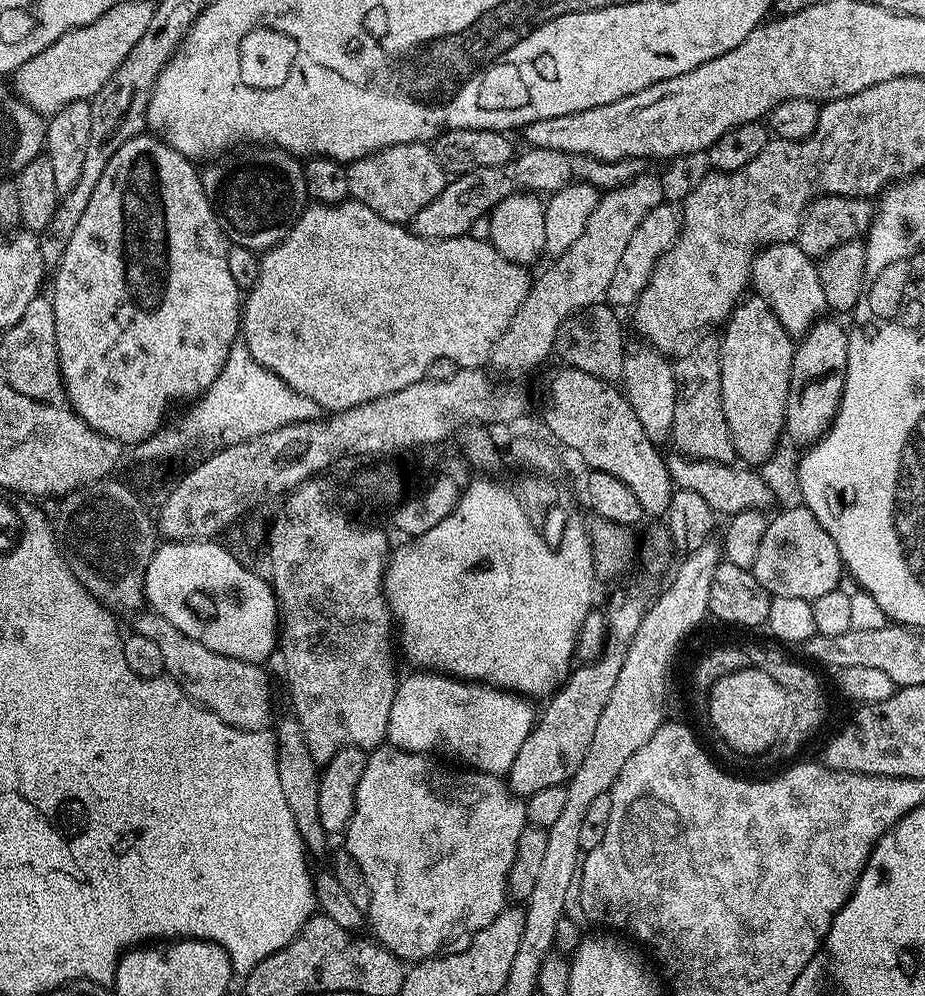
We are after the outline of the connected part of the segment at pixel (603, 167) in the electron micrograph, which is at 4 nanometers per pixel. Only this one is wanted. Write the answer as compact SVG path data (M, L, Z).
M529 147L528 152L517 155L503 168L479 168L477 172L461 172L445 183L442 194L422 206L418 214L410 221L410 227L416 236L427 240L445 240L467 236L475 229L479 220L488 213L502 198L511 192L531 192L533 194L551 194L562 190L567 184L587 182L597 190L620 188L638 175L638 168L630 160L595 160L592 156L572 156L562 150L542 150Z

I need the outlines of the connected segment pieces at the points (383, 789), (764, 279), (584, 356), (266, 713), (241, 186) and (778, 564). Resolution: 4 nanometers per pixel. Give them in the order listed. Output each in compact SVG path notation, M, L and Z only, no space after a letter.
M381 746L373 748L368 752L368 765L366 770L362 774L362 782L358 782L358 790L356 791L356 797L354 798L354 814L350 818L348 827L344 829L342 833L342 839L344 839L343 847L354 858L354 862L358 862L358 866L362 866L362 874L366 878L366 886L370 886L372 893L370 894L370 910L366 913L367 923L372 926L371 935L375 937L380 945L386 950L390 950L398 959L405 962L419 962L422 960L431 960L433 956L437 955L441 951L440 948L443 944L448 944L451 940L456 940L459 936L467 937L469 934L482 930L486 926L490 926L490 922L494 922L494 918L498 918L498 914L504 911L506 907L506 901L509 899L508 895L508 875L510 874L510 866L514 862L514 850L518 850L518 838L522 835L522 830L528 824L528 815L524 809L525 801L521 797L515 796L512 793L511 788L500 776L492 776L488 772L477 772L475 770L461 770L459 767L447 768L444 764L439 764L436 758L423 752L407 752L401 748L394 748L391 746Z
M796 243L770 244L752 257L751 287L755 295L761 296L772 307L778 322L782 322L788 335L799 338L825 315L828 303L822 294L820 269L817 261L807 256Z
M601 302L591 304L568 316L562 326L558 326L555 355L561 356L569 368L577 368L586 374L594 374L609 382L616 382L624 375L624 328L620 325L617 309Z
M141 610L135 613L134 620L134 631L158 645L165 673L189 698L206 710L218 714L218 718L222 718L222 722L226 722L231 728L263 732L273 723L272 684L260 664L242 662L238 658L206 650L202 642L194 642L194 638L170 626L166 618L154 611Z
M237 147L231 154L221 155L211 162L205 163L200 172L200 181L206 190L206 198L212 203L212 209L225 236L232 244L251 248L257 254L263 253L284 240L288 231L295 226L296 219L304 213L305 207L309 203L304 181L304 165L285 148Z
M803 506L788 508L769 519L766 534L758 549L758 558L754 558L750 571L771 597L811 601L841 587L840 579L846 576L838 546L834 546L834 538L826 534L818 518L814 518L814 514Z

